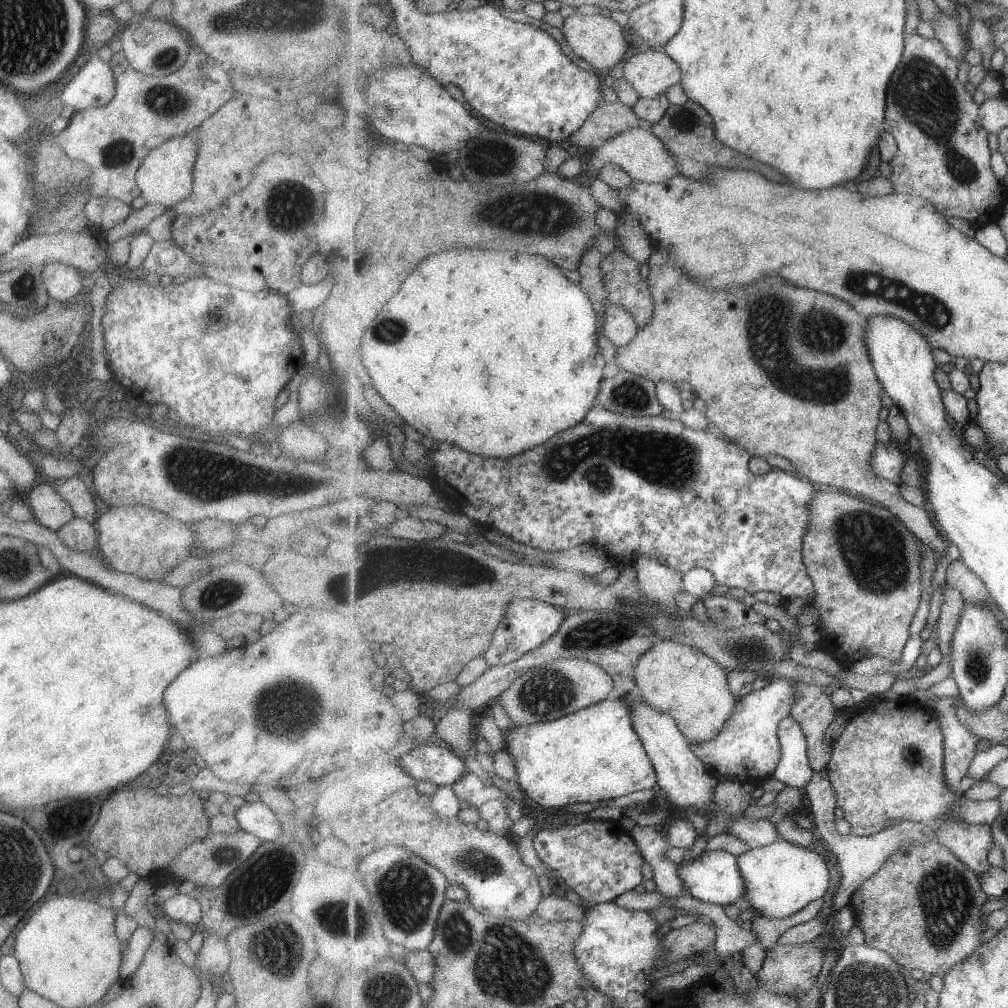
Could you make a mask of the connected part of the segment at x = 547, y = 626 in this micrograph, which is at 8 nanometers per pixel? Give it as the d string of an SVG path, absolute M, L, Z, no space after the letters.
M517 598L508 607L502 625L495 632L492 648L486 653L486 660L491 665L505 665L521 659L525 654L536 650L551 640L567 620L568 611L536 598Z

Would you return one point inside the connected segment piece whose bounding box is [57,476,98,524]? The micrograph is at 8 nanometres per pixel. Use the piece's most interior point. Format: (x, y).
(74, 491)

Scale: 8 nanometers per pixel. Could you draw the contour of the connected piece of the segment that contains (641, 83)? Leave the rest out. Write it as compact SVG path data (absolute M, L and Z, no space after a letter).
M664 49L635 54L624 66L625 78L641 97L655 99L683 82L684 71Z

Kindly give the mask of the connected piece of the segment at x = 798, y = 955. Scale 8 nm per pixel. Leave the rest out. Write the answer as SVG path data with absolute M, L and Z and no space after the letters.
M814 943L807 945L776 945L769 951L768 958L757 974L762 982L770 991L777 993L784 991L811 991L818 982L822 970L824 970L824 958L826 951L822 952Z

